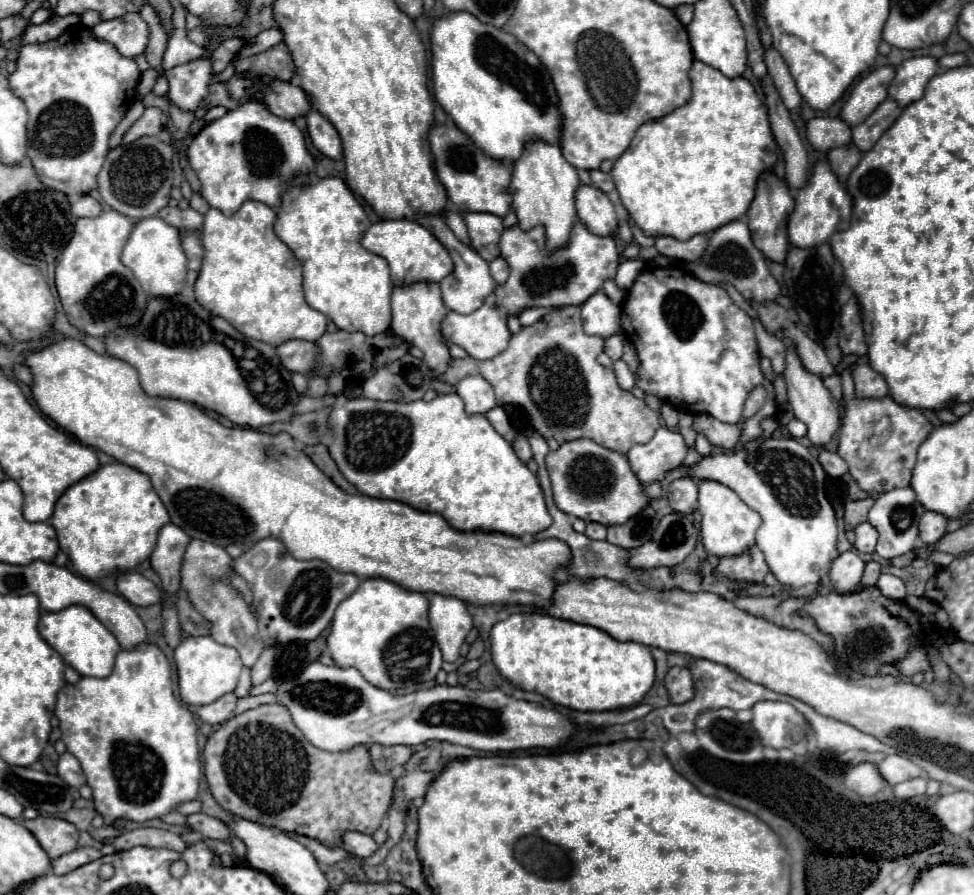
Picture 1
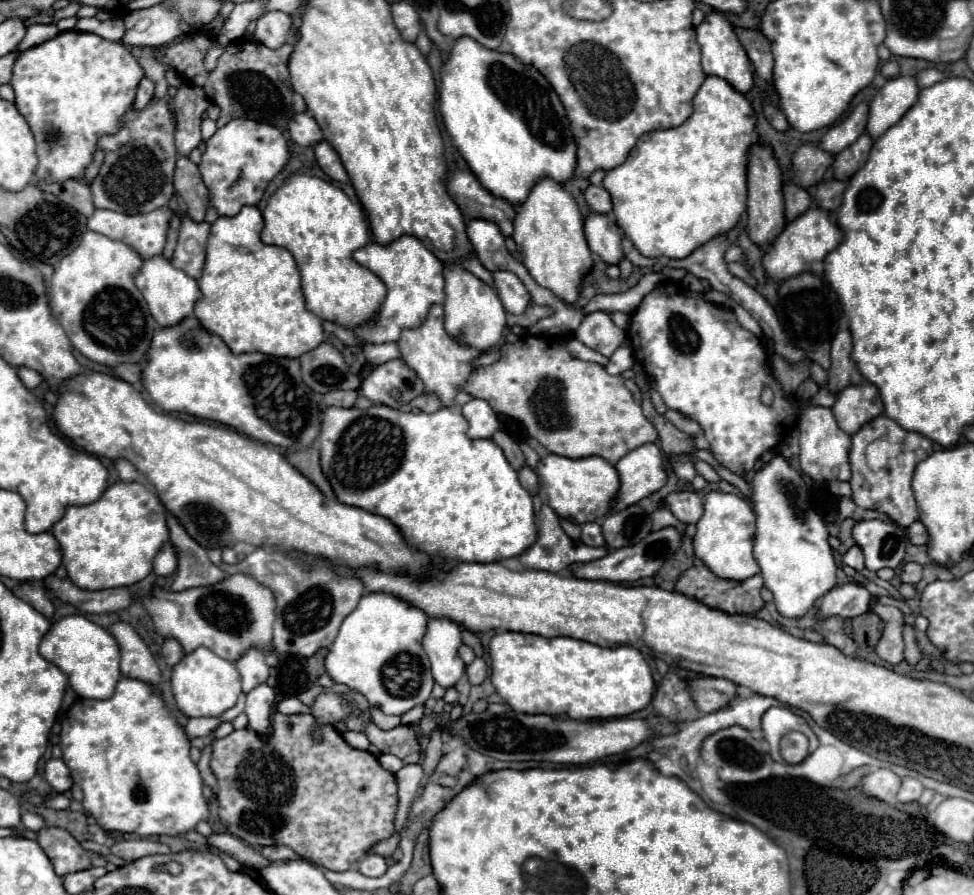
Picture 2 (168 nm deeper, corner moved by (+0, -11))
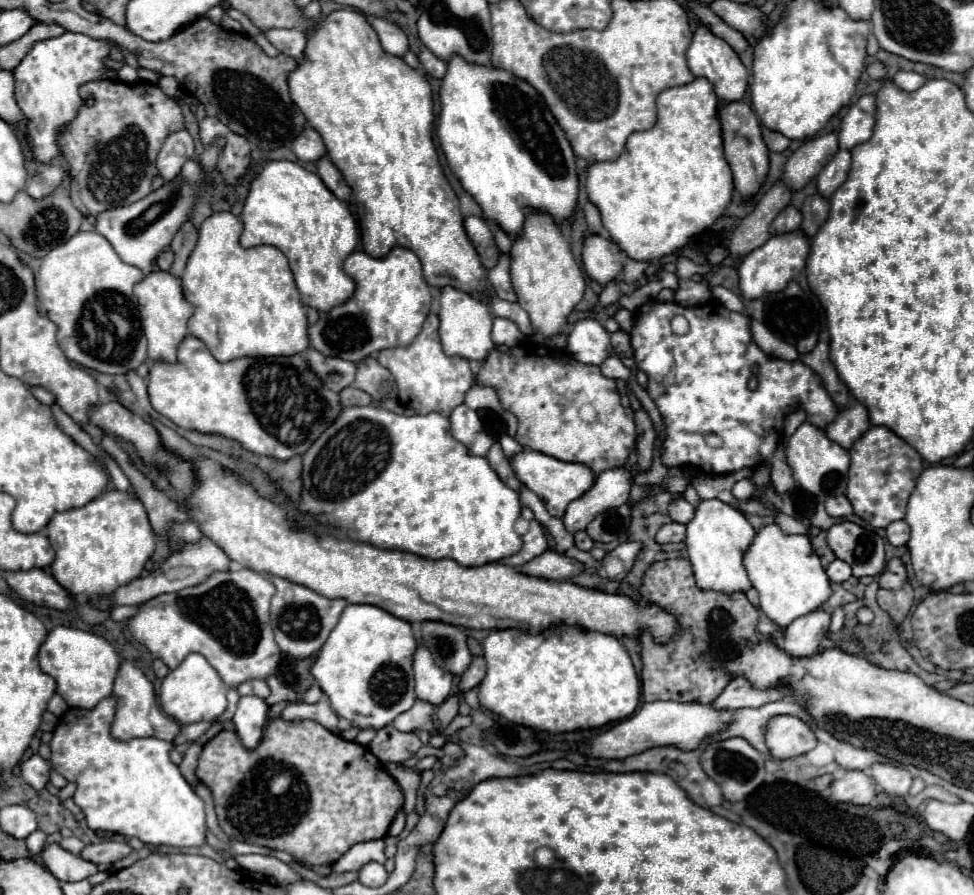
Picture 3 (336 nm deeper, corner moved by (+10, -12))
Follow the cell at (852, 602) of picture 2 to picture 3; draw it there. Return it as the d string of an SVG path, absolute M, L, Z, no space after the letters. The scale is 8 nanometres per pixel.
M814 610L802 618L796 618L784 630L782 650L792 658L812 656L818 650L820 640L828 634L828 626L830 626L830 614L824 610Z

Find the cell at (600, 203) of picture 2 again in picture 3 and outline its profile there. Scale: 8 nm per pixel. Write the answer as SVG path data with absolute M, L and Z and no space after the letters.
M586 202L586 206L584 206L584 216L586 216L588 230L590 230L592 234L602 234L604 238L608 236L606 228L604 228L604 226L602 226L602 222L600 222L600 212L598 212L598 208L596 208L594 204Z

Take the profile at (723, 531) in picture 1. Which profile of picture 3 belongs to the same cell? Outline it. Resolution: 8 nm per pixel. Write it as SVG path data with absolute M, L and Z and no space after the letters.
M702 500L696 506L696 516L686 524L686 550L688 560L694 570L694 580L700 590L714 590L722 594L748 592L752 588L742 558L754 540L754 528L746 516L720 502L720 500Z

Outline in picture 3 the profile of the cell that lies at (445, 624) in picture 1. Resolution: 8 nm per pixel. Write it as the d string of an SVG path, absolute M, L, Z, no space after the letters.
M418 646L414 654L414 680L416 680L416 696L432 706L442 704L452 690L454 676L442 668L438 668L424 646Z

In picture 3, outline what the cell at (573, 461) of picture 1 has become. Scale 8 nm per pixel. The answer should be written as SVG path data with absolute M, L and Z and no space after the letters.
M522 450L518 454L514 454L510 458L510 464L516 472L516 478L534 494L540 496L540 500L544 502L546 510L550 516L562 518L566 512L566 506L580 498L592 484L594 484L594 474L588 466L578 464L578 462L562 462L558 458L546 456L542 452L534 452L534 450Z

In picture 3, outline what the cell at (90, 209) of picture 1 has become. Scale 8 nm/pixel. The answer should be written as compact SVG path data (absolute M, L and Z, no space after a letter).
M188 160L182 166L180 176L182 176L182 182L168 182L168 184L160 186L158 190L152 190L146 198L142 198L130 206L106 210L106 212L98 214L98 218L96 218L96 230L112 244L112 248L116 250L120 260L126 264L138 266L144 274L152 272L152 264L154 264L156 256L166 246L170 246L170 242L172 242L174 234L180 230L180 226L190 220L192 208L202 194L206 174L202 174L202 166L196 160Z

